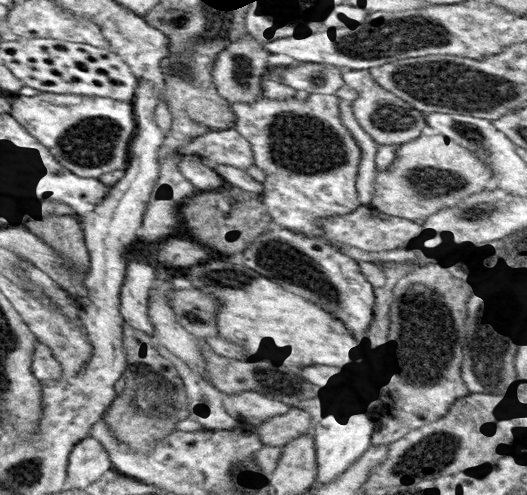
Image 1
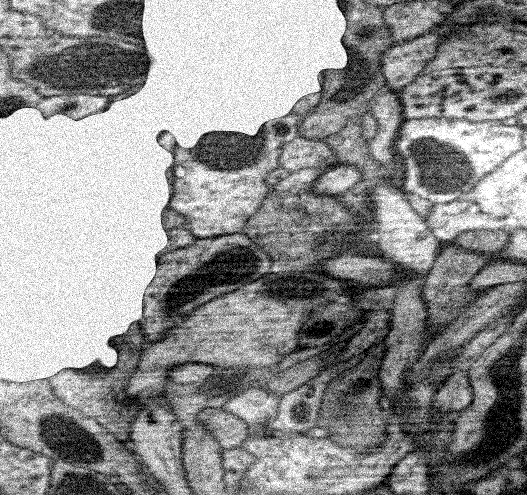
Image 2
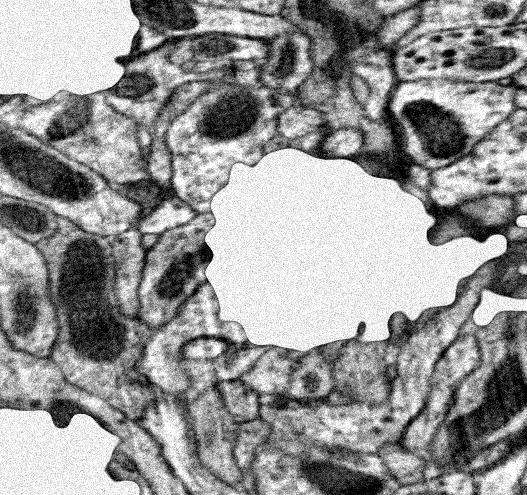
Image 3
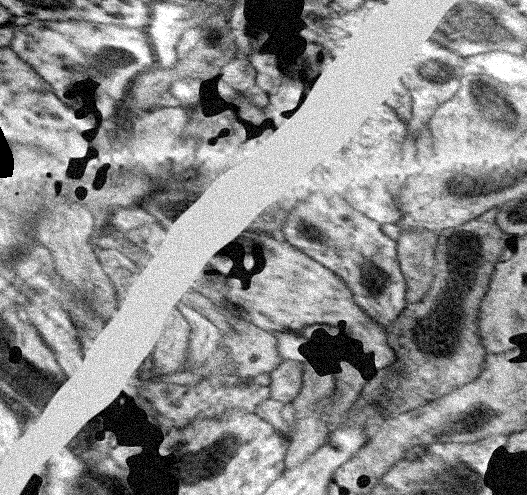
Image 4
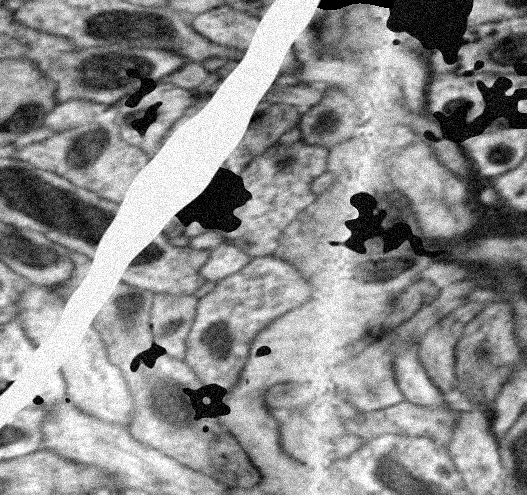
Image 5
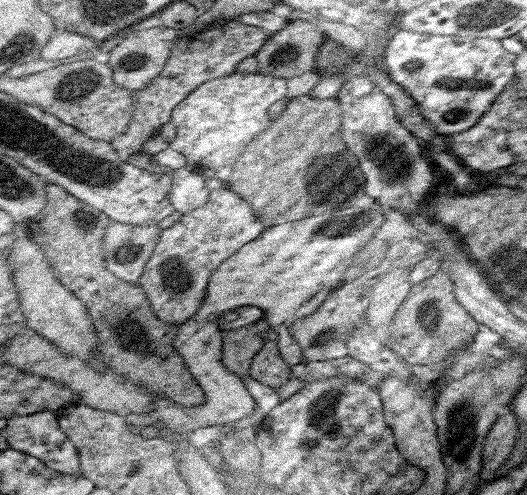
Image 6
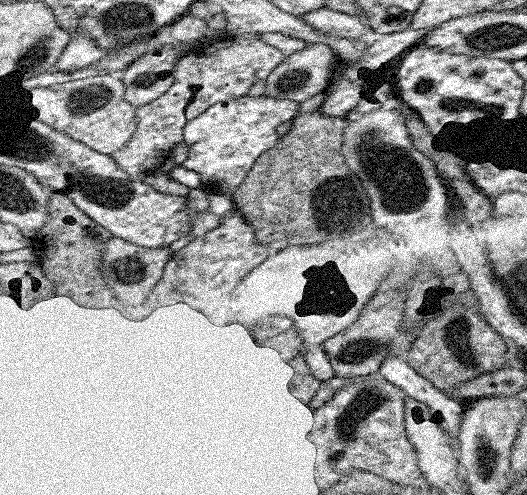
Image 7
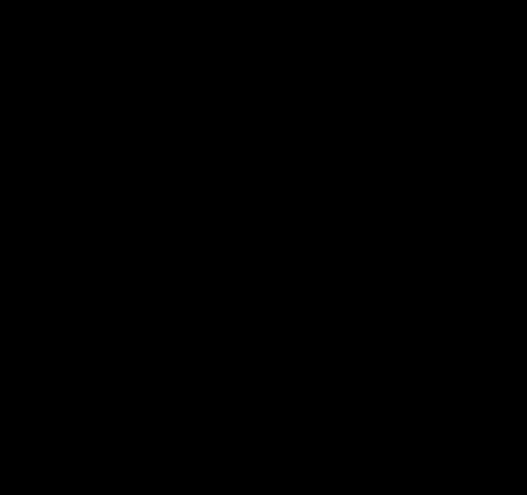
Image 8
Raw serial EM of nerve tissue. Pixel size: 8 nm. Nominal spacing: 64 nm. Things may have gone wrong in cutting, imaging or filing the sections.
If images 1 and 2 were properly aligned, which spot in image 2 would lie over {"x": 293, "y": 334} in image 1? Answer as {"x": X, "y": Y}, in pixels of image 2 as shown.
{"x": 217, "y": 333}

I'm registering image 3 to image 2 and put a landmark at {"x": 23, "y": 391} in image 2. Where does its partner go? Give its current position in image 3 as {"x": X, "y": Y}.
{"x": 29, "y": 374}

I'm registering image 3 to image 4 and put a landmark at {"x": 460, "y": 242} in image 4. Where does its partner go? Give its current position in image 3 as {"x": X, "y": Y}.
{"x": 84, "y": 249}

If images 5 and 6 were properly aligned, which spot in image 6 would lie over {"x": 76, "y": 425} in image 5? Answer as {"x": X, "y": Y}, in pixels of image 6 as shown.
{"x": 26, "y": 341}

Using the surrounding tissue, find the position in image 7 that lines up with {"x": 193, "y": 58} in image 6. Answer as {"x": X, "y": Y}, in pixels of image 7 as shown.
{"x": 204, "y": 76}

